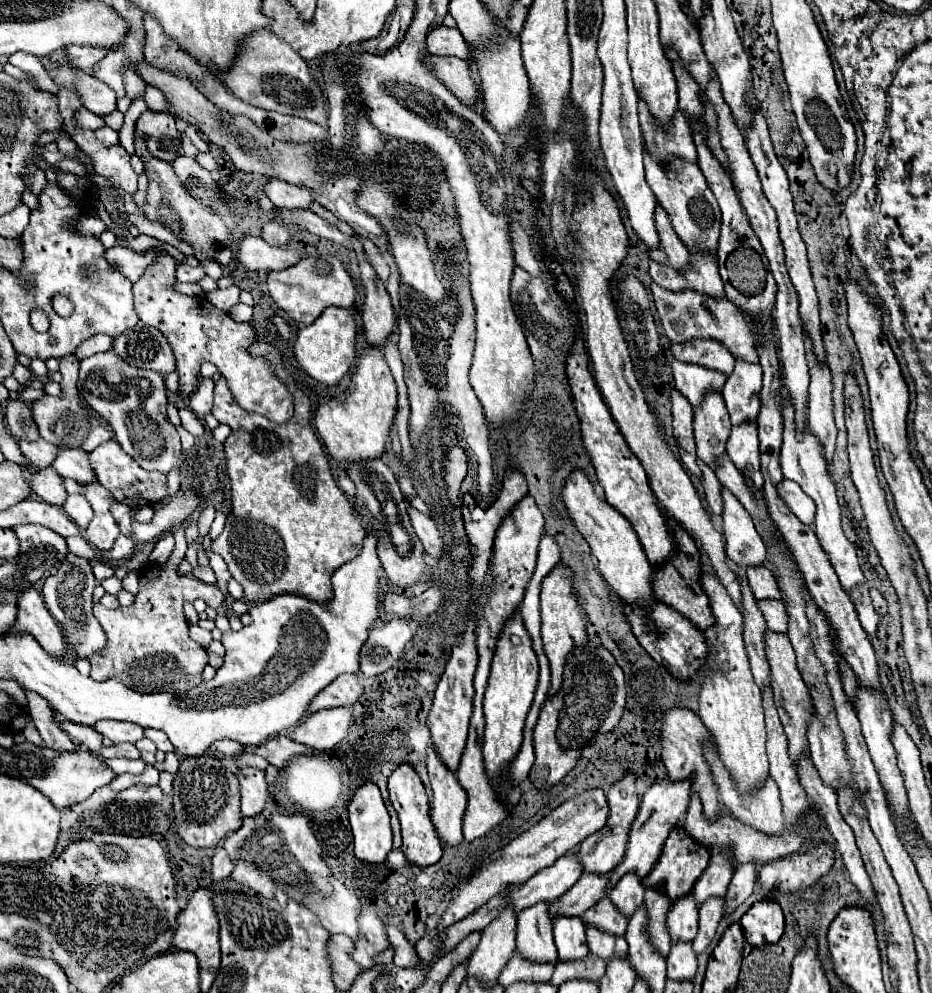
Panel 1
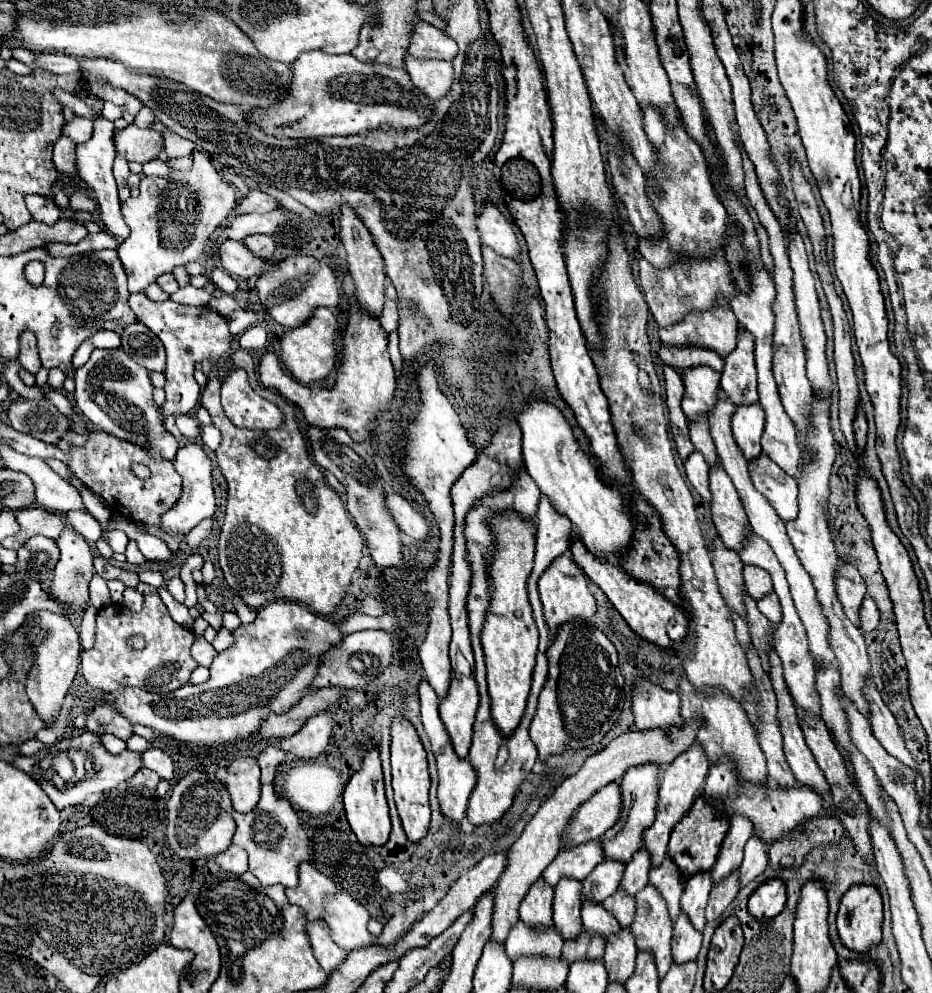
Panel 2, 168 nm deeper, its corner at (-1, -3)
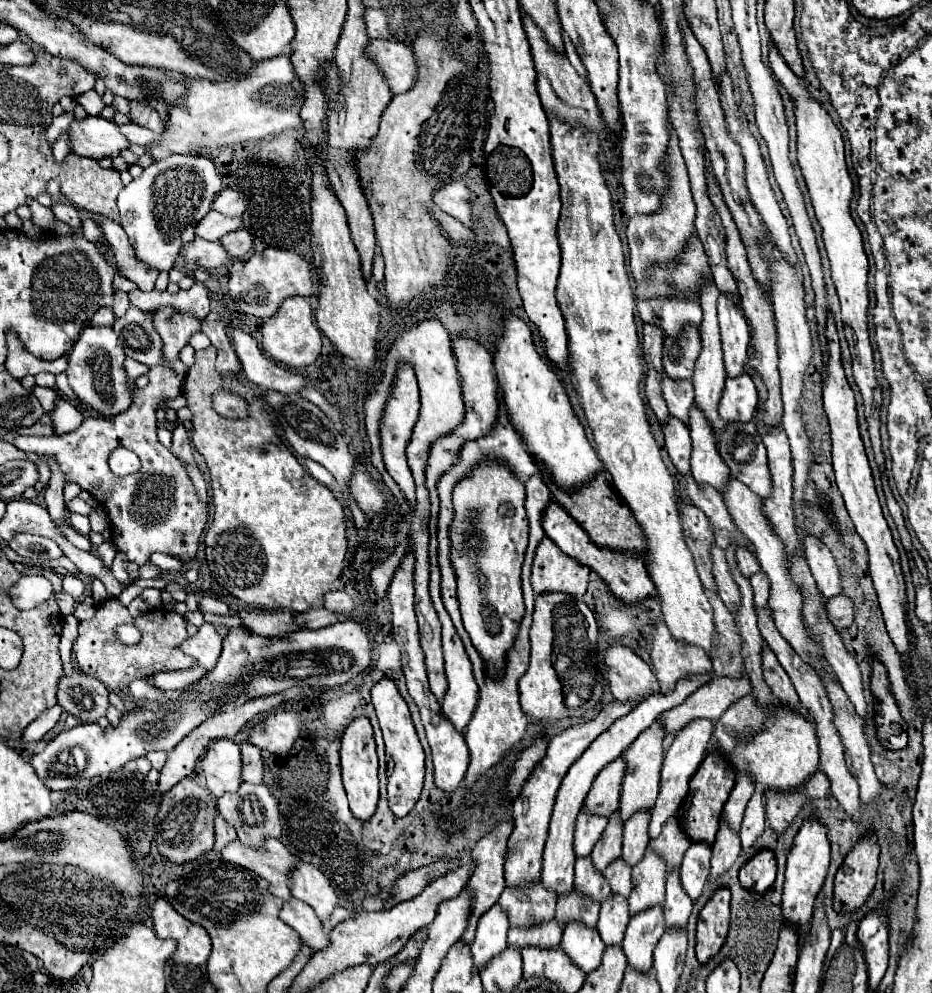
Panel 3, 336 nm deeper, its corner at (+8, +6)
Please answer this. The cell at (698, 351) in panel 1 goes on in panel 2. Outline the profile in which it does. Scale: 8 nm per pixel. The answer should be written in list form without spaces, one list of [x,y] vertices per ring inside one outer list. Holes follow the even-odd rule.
[[[718,298],[718,304],[714,310],[710,312],[690,312],[686,314],[686,318],[672,326],[672,328],[660,328],[660,340],[664,346],[668,348],[682,348],[682,346],[706,346],[708,350],[716,352],[722,358],[728,358],[732,354],[732,350],[736,348],[736,334],[738,334],[738,320],[734,316],[734,312],[730,310],[730,306],[726,304],[724,298]]]

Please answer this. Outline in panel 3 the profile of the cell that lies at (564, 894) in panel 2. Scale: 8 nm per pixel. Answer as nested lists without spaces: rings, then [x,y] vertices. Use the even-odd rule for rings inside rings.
[[[701,673],[701,675],[693,675],[693,677],[683,677],[683,681],[677,683],[677,687],[671,693],[653,693],[647,699],[643,699],[631,713],[623,715],[621,719],[617,719],[605,733],[601,733],[587,749],[585,753],[571,765],[571,769],[567,771],[567,775],[563,777],[563,783],[557,791],[557,799],[555,799],[555,807],[553,807],[553,817],[549,823],[549,837],[545,843],[545,853],[543,853],[543,871],[541,871],[541,879],[543,885],[547,885],[547,889],[557,891],[559,895],[567,893],[573,889],[573,865],[575,865],[575,851],[573,851],[573,831],[575,831],[575,819],[583,807],[583,801],[591,789],[593,779],[597,777],[597,773],[611,761],[615,761],[617,757],[621,757],[621,753],[639,737],[639,733],[643,733],[661,713],[673,709],[675,705],[681,705],[695,689],[699,689],[701,685],[705,685],[707,681],[711,681],[711,677],[715,677],[715,673]]]

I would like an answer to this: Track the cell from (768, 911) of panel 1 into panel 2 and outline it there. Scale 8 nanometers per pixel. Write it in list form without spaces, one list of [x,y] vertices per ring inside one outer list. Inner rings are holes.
[[[782,880],[764,882],[748,902],[748,912],[756,920],[772,920],[776,918],[786,904],[786,888]]]

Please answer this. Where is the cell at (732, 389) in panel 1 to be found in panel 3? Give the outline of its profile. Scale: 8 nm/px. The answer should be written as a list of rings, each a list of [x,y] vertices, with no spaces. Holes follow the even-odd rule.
[[[719,295],[719,327],[725,355],[725,369],[729,377],[737,377],[743,373],[743,363],[747,359],[749,347],[749,325],[741,311],[741,305],[735,303],[733,295]]]

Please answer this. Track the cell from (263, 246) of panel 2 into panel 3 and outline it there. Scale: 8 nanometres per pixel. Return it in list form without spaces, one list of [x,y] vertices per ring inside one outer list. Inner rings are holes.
[[[237,229],[233,233],[227,233],[223,239],[221,239],[221,245],[225,247],[225,251],[231,255],[231,257],[237,257],[241,259],[245,253],[249,253],[249,249],[253,247],[253,239],[251,235],[245,231],[245,229]]]

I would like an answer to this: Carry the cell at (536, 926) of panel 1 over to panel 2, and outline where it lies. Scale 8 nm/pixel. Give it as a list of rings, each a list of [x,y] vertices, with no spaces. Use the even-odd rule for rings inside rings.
[[[536,880],[520,904],[520,920],[530,928],[550,928],[552,898],[554,890],[550,886],[540,886],[540,880]]]

